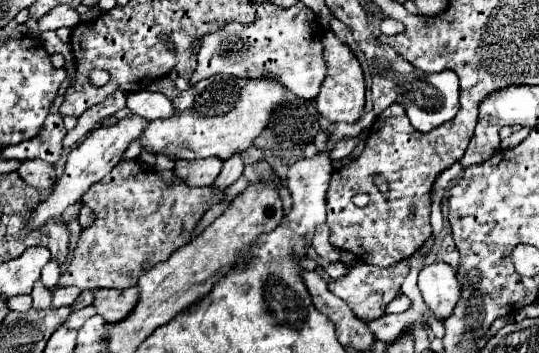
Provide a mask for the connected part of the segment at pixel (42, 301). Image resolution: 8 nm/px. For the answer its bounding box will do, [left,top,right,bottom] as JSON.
[32,283,50,309]

